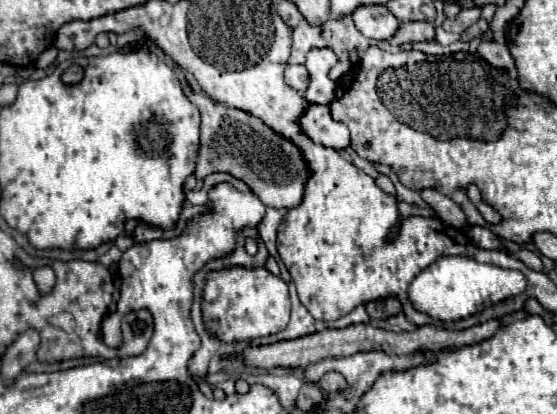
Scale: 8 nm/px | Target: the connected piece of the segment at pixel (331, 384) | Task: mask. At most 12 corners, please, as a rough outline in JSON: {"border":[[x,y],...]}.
{"border":[[330,371],[320,379],[322,391],[340,391],[346,379],[340,373]]}

